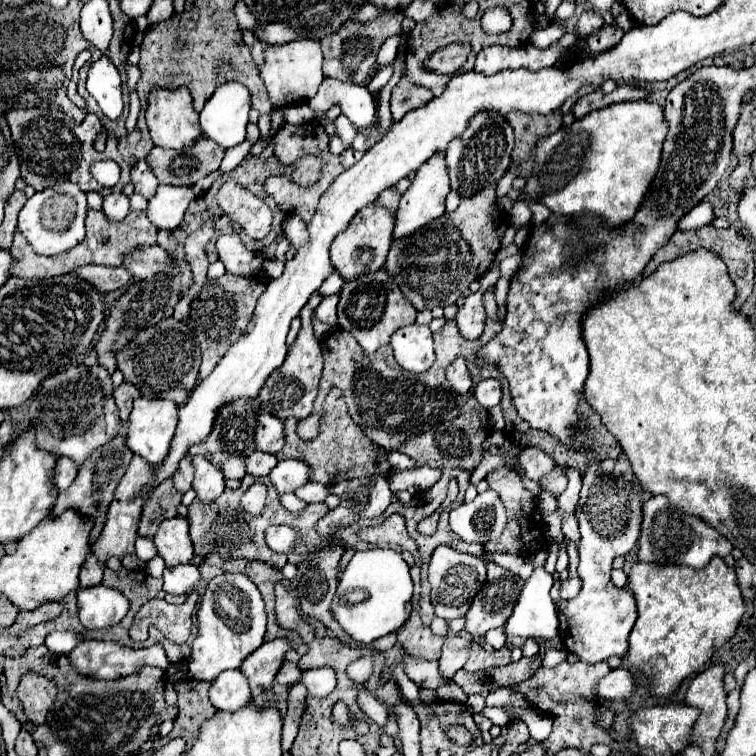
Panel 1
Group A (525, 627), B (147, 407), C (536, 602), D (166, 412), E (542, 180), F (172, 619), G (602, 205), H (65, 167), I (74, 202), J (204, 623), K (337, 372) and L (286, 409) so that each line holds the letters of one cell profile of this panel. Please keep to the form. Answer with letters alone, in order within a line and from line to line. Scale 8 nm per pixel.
A C
B D
E G
F
H
I
J
K
L

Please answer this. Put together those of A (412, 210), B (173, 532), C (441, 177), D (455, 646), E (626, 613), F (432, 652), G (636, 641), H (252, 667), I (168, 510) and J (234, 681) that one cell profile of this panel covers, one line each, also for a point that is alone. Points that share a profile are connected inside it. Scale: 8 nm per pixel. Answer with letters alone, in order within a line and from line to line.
A C
B
D
E
F
G
H
I
J

